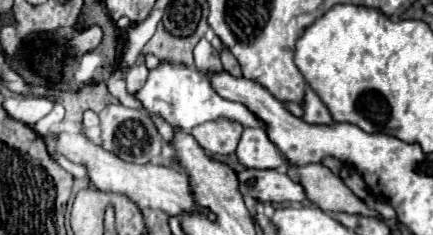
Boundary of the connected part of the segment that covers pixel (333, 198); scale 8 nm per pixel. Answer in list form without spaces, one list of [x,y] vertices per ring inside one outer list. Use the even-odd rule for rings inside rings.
[[[306,164],[306,166],[288,166],[288,174],[298,178],[294,182],[302,184],[310,202],[318,204],[324,212],[348,212],[362,216],[380,216],[370,210],[350,188],[342,182],[340,176],[332,174],[322,164]]]

